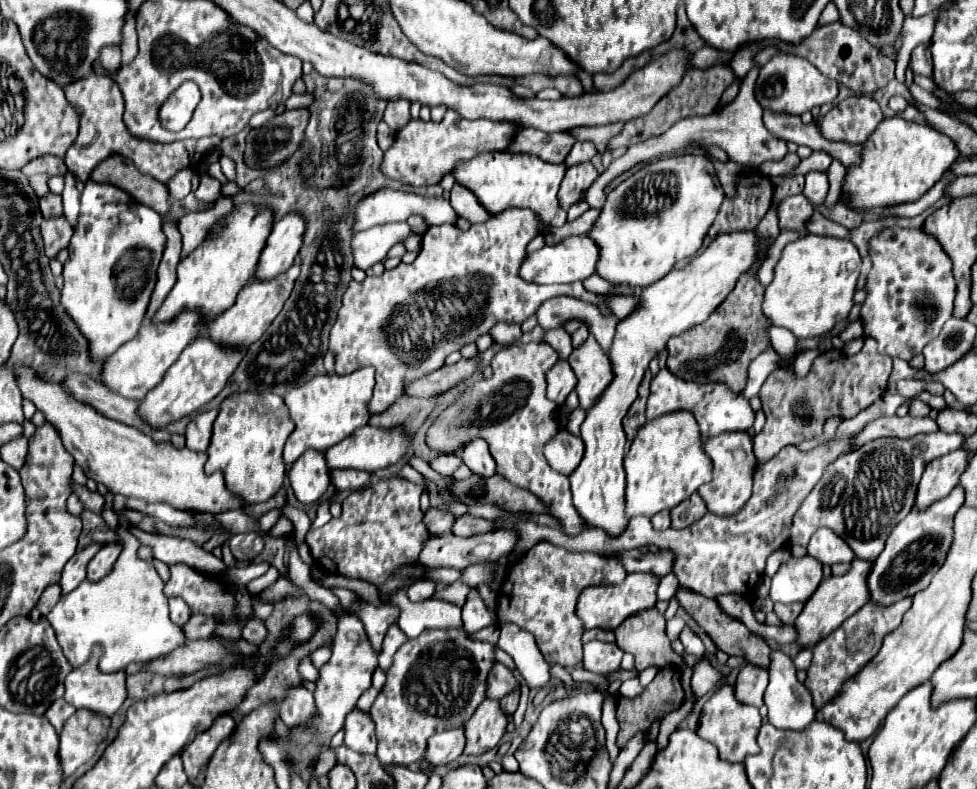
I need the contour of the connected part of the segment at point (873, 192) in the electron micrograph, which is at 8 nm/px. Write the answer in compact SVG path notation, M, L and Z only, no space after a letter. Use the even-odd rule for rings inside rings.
M901 116L883 118L877 130L865 142L861 166L847 170L843 198L849 194L853 206L879 208L919 200L935 182L939 182L955 164L959 156L957 144L933 128L909 122Z

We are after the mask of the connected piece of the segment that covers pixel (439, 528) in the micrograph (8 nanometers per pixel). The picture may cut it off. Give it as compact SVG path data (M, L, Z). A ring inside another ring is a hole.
M427 508L423 512L423 524L429 530L429 534L445 534L449 532L449 526L453 526L453 516L435 508Z

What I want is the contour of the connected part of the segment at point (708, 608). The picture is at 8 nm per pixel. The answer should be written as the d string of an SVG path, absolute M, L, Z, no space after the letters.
M677 590L675 596L677 596L681 608L683 608L689 616L693 616L693 620L709 634L709 638L715 642L715 646L717 646L719 650L727 652L729 656L743 656L745 662L769 670L769 664L771 664L771 648L767 646L767 642L765 642L761 636L749 632L737 618L725 614L715 600L701 598L699 594L689 594L689 590Z

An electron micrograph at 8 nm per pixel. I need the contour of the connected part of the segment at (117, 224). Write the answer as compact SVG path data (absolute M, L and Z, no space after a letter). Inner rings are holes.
M89 180L81 194L81 214L77 230L69 242L69 260L63 268L65 286L61 290L61 304L69 316L77 322L79 330L89 338L89 348L93 358L107 358L119 346L129 342L143 324L145 306L149 304L149 294L153 292L157 280L157 266L165 250L163 218L151 208L129 206L125 190L109 184L99 184Z

